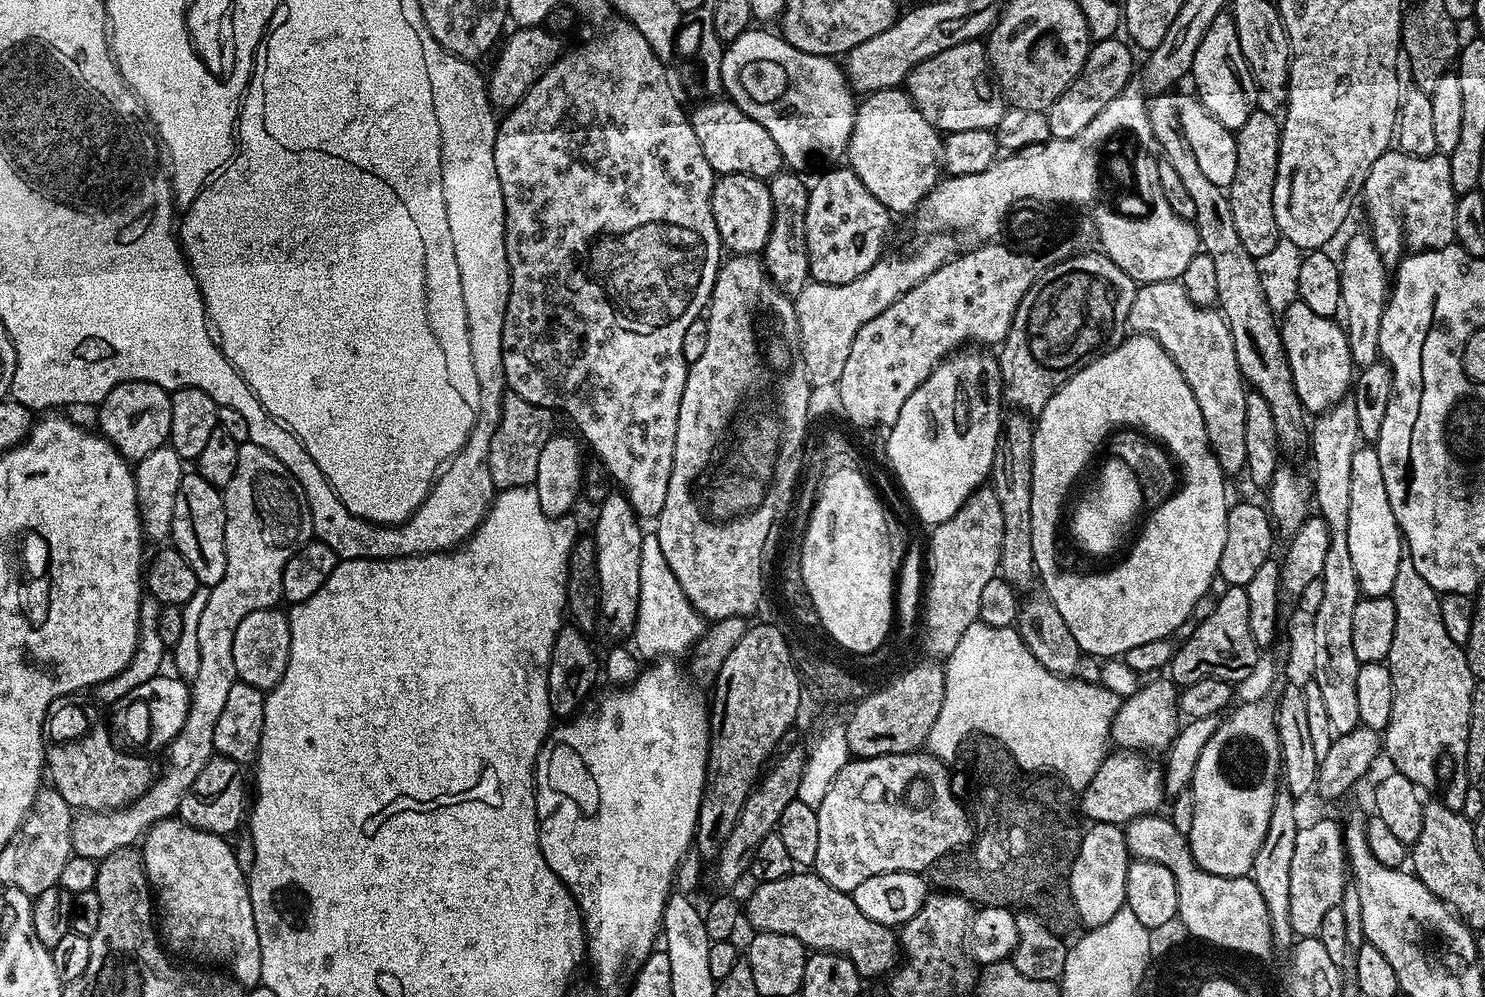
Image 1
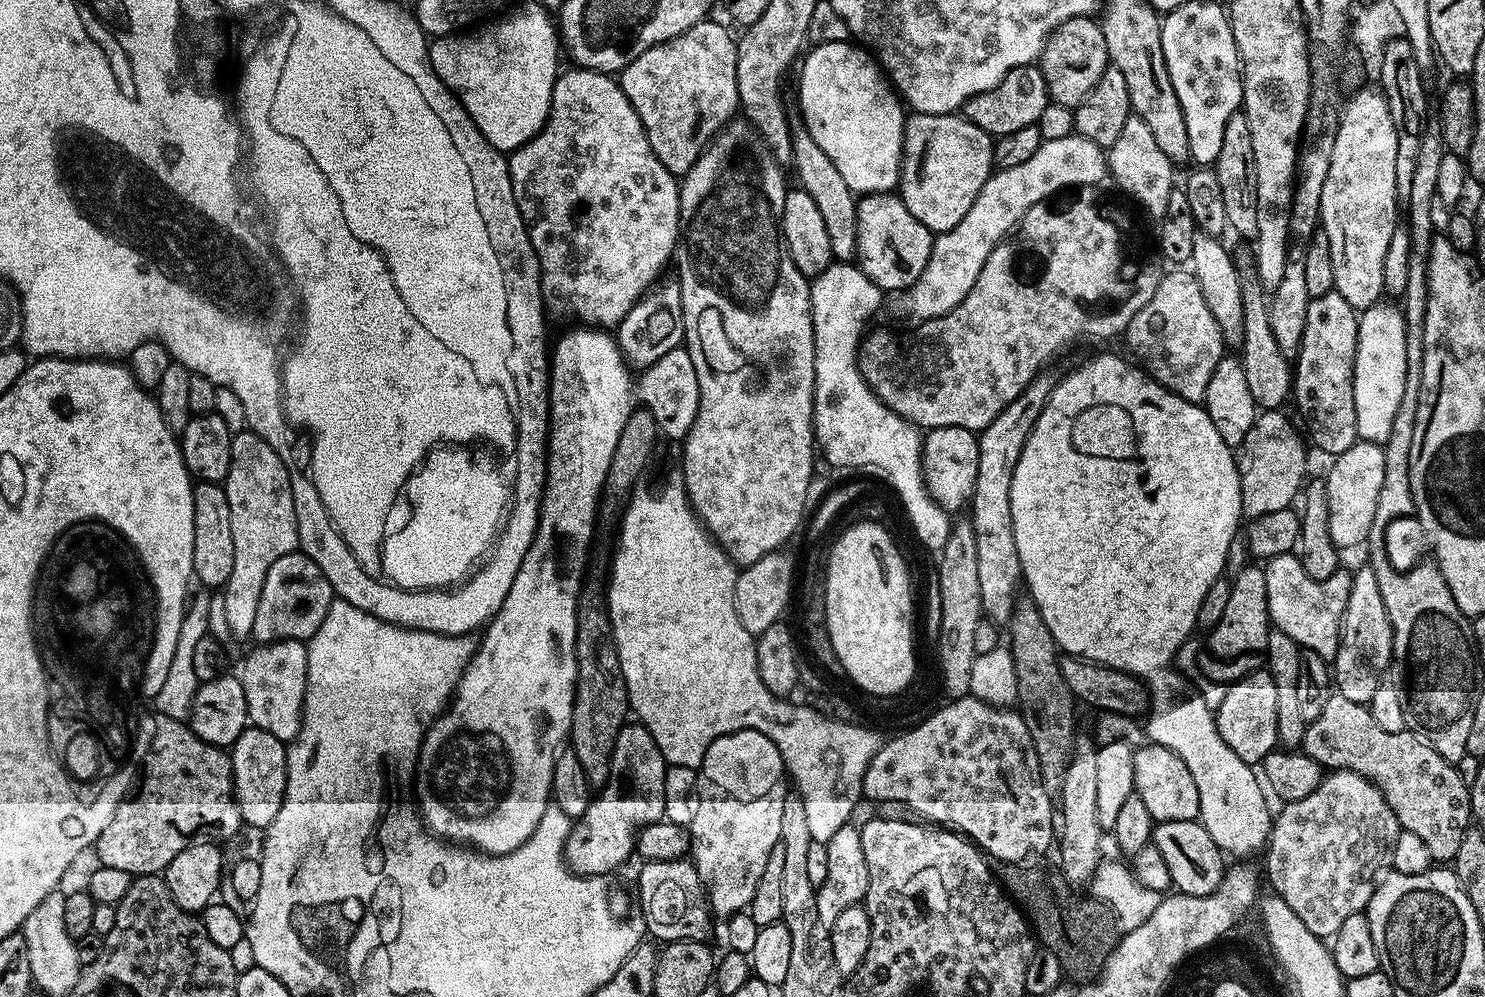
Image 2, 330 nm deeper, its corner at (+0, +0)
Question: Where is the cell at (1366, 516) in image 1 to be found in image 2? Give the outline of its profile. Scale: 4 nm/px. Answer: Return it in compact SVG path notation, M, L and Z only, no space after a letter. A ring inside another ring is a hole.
M1377 302L1371 304L1370 307L1363 309L1359 313L1358 319L1358 342L1356 343L1356 361L1354 362L1354 378L1352 385L1354 386L1354 418L1356 419L1356 434L1361 441L1383 445L1384 439L1390 434L1390 426L1394 426L1394 414L1398 414L1398 402L1402 402L1402 390L1406 390L1406 322L1404 321L1403 311L1399 307L1396 308L1392 304L1384 304L1385 302Z

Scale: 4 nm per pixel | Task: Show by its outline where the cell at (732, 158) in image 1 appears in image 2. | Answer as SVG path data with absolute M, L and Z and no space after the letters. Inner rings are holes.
M705 18L681 36L646 49L619 73L620 88L642 118L650 146L672 175L683 178L704 153L708 141L737 115L737 41L712 18Z

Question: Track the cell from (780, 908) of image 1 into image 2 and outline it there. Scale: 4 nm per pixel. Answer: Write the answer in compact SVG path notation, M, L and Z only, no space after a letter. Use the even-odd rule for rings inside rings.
M691 859L649 860L640 864L640 913L643 927L659 942L709 939L714 917Z

